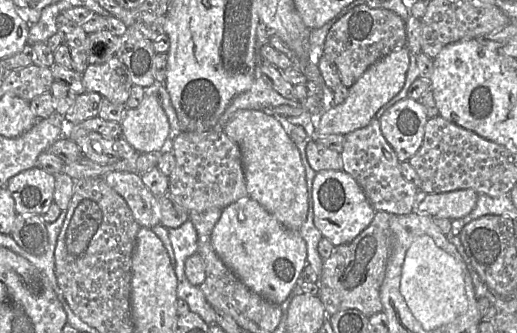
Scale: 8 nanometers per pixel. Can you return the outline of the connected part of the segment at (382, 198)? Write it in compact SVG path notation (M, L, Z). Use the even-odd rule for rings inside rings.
M373 118L368 126L344 136L341 157L343 170L358 182L376 211L386 211L392 215L407 215L416 211L420 190L403 176L401 162L384 137L378 118Z

